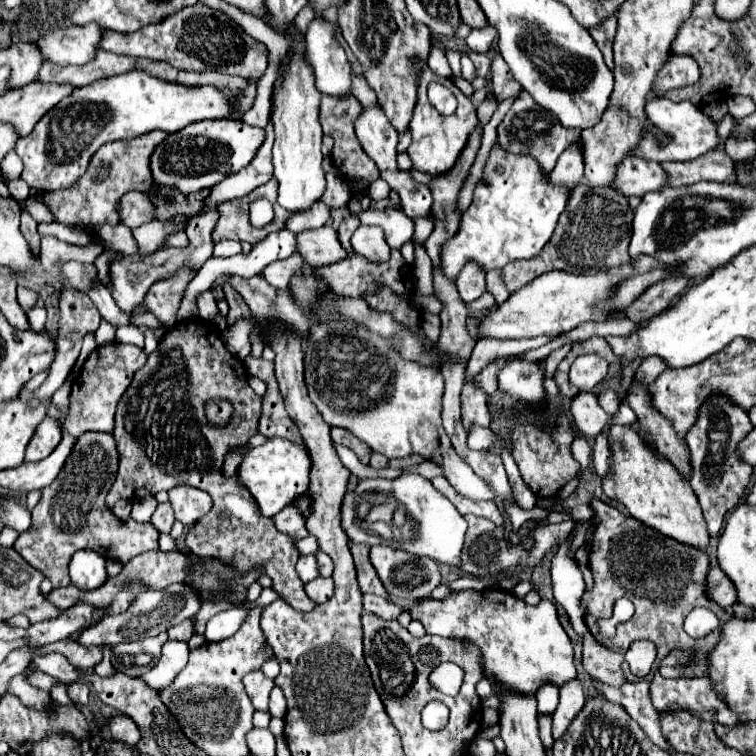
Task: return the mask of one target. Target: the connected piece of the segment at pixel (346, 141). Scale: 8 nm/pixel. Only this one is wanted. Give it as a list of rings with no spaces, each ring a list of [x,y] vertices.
[[[322,95],[320,101],[320,125],[324,135],[330,135],[334,140],[334,147],[331,152],[331,158],[335,167],[345,166],[345,168],[352,168],[351,164],[354,163],[354,177],[356,179],[368,179],[374,181],[380,177],[378,167],[370,161],[370,157],[362,151],[358,139],[354,139],[354,119],[362,113],[362,105],[358,103],[358,99],[354,99],[354,95],[346,95],[346,99],[334,99],[330,95]]]

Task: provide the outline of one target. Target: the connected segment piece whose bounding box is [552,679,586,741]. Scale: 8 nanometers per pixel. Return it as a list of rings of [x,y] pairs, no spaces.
[[[578,679],[566,683],[560,689],[560,705],[552,717],[552,737],[554,741],[560,741],[566,729],[570,727],[574,715],[584,707],[584,693],[582,693],[582,683]]]

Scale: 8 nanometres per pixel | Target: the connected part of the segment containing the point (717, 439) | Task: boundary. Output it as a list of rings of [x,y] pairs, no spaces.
[[[710,397],[698,415],[698,423],[688,431],[686,445],[690,449],[690,485],[702,505],[704,519],[708,523],[708,533],[712,537],[718,535],[724,515],[738,505],[744,495],[746,483],[750,479],[752,467],[746,467],[742,459],[738,459],[738,443],[752,431],[752,423],[748,415],[730,403],[726,397]]]

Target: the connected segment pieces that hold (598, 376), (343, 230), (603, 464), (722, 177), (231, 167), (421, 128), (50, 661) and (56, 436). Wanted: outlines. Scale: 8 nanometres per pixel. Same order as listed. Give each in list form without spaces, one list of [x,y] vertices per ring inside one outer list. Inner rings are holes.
[[[580,355],[570,367],[570,383],[580,391],[592,391],[608,375],[608,363],[598,355]]]
[[[348,215],[348,217],[342,219],[340,225],[338,225],[338,237],[340,237],[344,249],[350,251],[350,253],[354,253],[354,251],[352,251],[352,245],[350,245],[350,235],[356,231],[356,227],[358,227],[358,217],[356,217],[356,215]]]
[[[604,427],[604,431],[596,435],[596,445],[594,445],[594,451],[592,451],[592,455],[594,455],[592,463],[594,463],[596,473],[598,473],[600,477],[606,475],[606,471],[610,469],[610,465],[608,465],[610,449],[608,449],[608,437],[606,437],[606,433],[608,433],[608,427]]]
[[[724,149],[712,151],[710,155],[702,155],[702,159],[690,161],[666,161],[666,175],[670,175],[670,183],[666,187],[688,187],[698,181],[734,181],[734,161],[726,155]]]
[[[212,119],[202,123],[190,123],[182,131],[168,135],[150,157],[150,171],[156,185],[174,187],[180,193],[188,195],[194,191],[210,189],[220,183],[226,175],[238,173],[246,167],[258,147],[264,143],[264,131],[258,127],[250,127],[242,121],[234,119]]]
[[[412,59],[412,65],[416,67],[416,75],[418,75],[418,101],[416,101],[416,107],[414,107],[414,117],[410,121],[412,143],[408,147],[408,155],[410,155],[412,163],[414,163],[414,169],[430,173],[430,175],[440,175],[440,173],[450,171],[454,167],[454,163],[458,161],[458,157],[460,157],[460,153],[462,153],[462,149],[464,149],[464,145],[468,141],[468,135],[472,133],[472,129],[478,123],[476,109],[472,107],[470,99],[452,83],[452,79],[438,77],[436,73],[432,73],[430,67],[426,65],[426,61]],[[430,81],[440,81],[458,99],[458,109],[452,115],[442,115],[442,113],[436,111],[436,107],[430,105],[430,101],[426,97],[426,87],[428,87]]]
[[[58,653],[38,655],[38,657],[32,659],[32,663],[34,663],[40,671],[44,671],[44,673],[48,673],[48,675],[52,675],[54,679],[64,681],[64,683],[68,683],[68,681],[76,681],[76,679],[80,677],[78,669],[74,669],[74,667],[66,661],[66,657],[58,655]]]
[[[46,417],[42,423],[38,423],[28,447],[26,447],[26,461],[42,461],[46,459],[60,443],[62,431],[56,423],[56,419]]]

